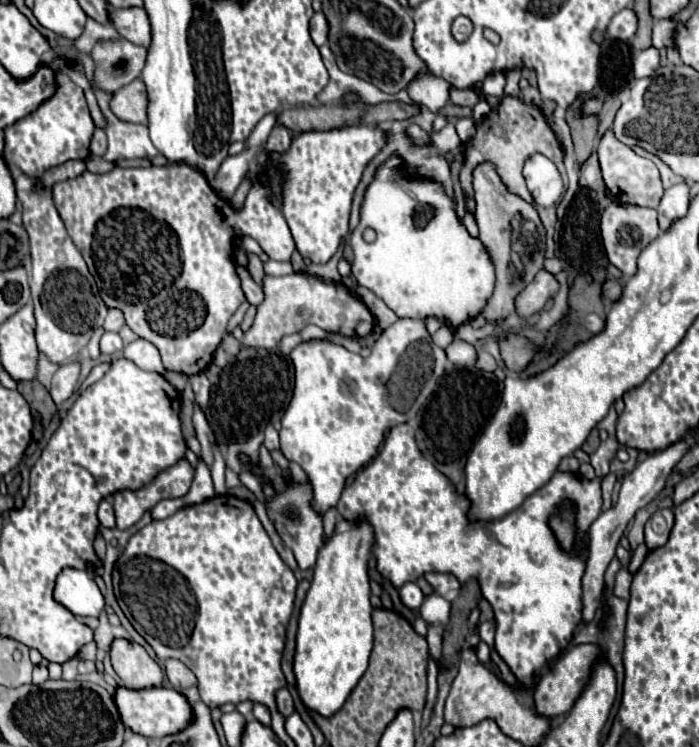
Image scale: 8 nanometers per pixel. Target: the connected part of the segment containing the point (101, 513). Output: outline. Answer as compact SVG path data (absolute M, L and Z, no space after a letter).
M112 497L102 499L102 503L98 507L98 519L100 519L100 525L106 527L106 529L116 527L116 517L114 517L114 509L112 509Z

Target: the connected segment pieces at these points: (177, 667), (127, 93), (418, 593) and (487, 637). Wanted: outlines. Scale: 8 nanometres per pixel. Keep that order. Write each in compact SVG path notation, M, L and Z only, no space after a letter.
M166 659L164 665L166 665L166 675L168 675L172 687L186 689L186 687L196 685L194 673L182 661L178 661L178 659Z
M134 79L130 85L122 87L114 93L112 99L112 111L132 123L148 123L148 95L144 95L144 81Z
M404 583L404 587L400 587L400 597L402 597L406 607L418 609L422 605L425 596L421 589L418 589L416 583Z
M484 621L482 625L480 625L480 639L490 647L490 649L494 649L494 631L496 631L496 625L494 625L494 621Z

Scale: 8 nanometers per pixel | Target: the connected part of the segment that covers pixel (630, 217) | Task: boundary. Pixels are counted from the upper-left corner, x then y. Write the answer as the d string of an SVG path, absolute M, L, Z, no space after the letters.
M610 203L606 207L606 211L602 213L600 235L602 235L604 249L606 249L606 257L608 257L608 261L614 267L618 267L624 273L624 277L632 277L636 273L636 259L638 259L640 251L652 239L656 239L658 233L660 233L660 227L658 227L658 213L656 213L656 209L636 207L636 205L622 205L622 203Z

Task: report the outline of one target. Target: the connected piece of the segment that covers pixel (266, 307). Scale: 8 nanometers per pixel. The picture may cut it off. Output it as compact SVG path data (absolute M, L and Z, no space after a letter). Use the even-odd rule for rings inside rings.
M292 273L284 277L264 277L262 279L264 299L256 307L254 323L244 331L242 347L264 347L274 349L282 335L302 331L308 323L318 325L328 333L342 333L346 337L362 339L374 327L374 317L368 307L356 299L342 283L324 283L306 273ZM346 309L346 311L344 311Z

